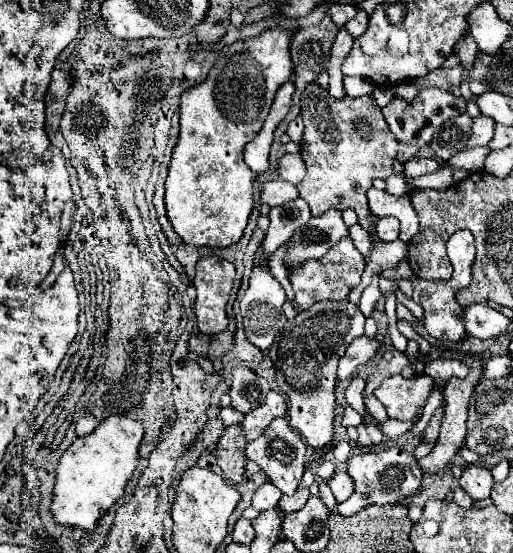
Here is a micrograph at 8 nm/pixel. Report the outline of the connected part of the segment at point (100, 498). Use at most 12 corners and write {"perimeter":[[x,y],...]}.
{"perimeter":[[110,415],[56,469],[54,519],[94,531],[124,497],[144,425]]}

